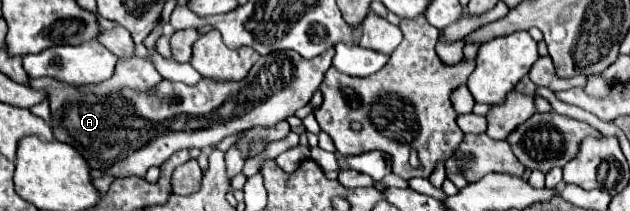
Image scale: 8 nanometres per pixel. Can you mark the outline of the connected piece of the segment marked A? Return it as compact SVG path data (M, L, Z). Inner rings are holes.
M334 47L314 59L302 59L294 51L270 53L258 57L242 81L200 79L190 87L164 79L158 83L158 99L154 99L152 93L132 89L96 97L46 77L30 79L30 85L50 93L50 127L56 141L78 149L86 163L104 175L116 179L130 175L144 177L150 167L160 167L180 149L214 147L228 135L258 125L274 125L294 115L294 111L304 107L318 91L324 73L332 65L332 57ZM170 97L178 97L178 103L172 103Z

